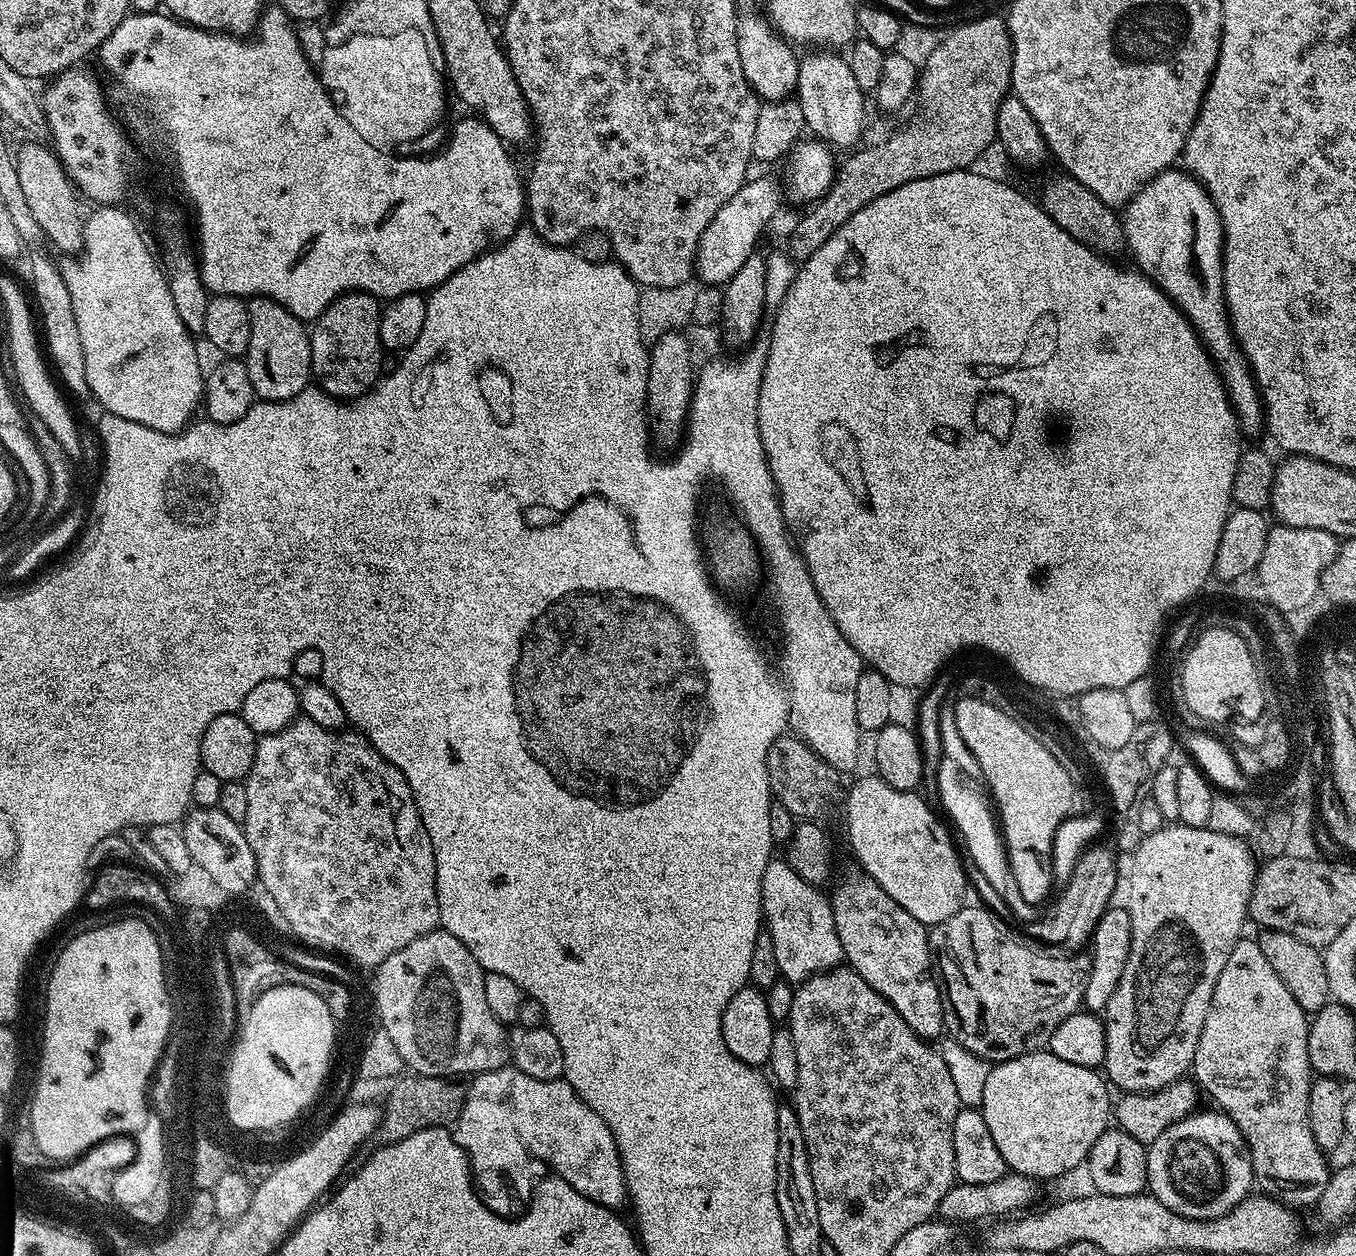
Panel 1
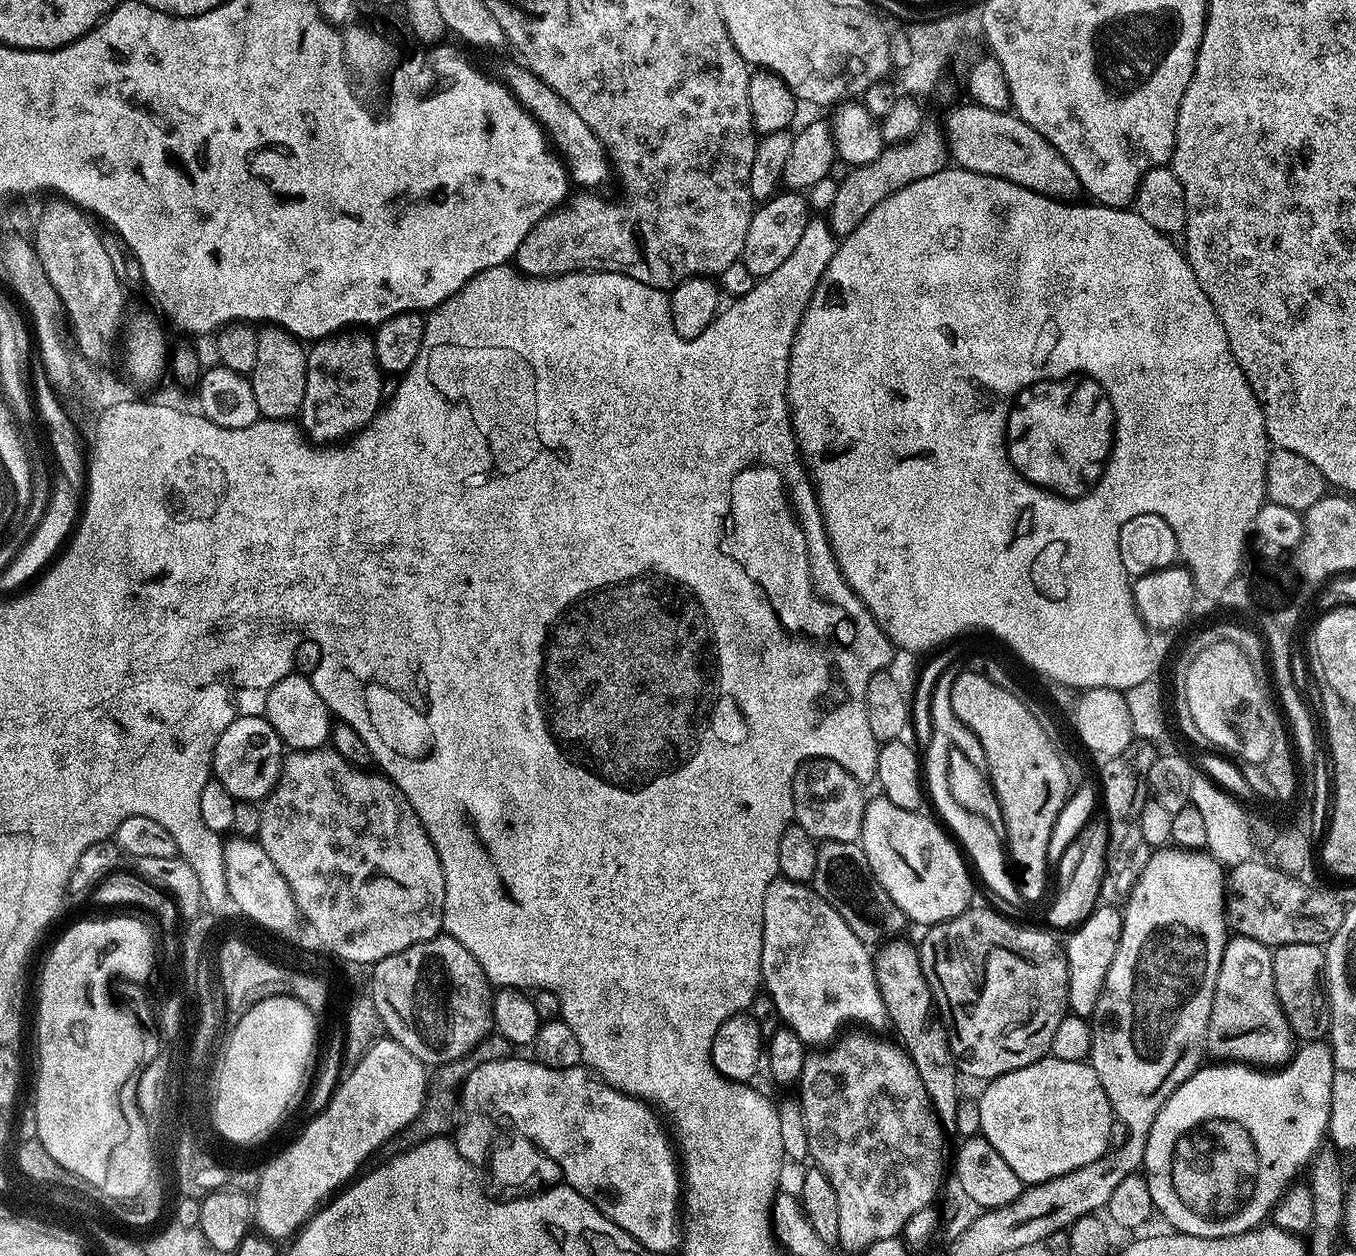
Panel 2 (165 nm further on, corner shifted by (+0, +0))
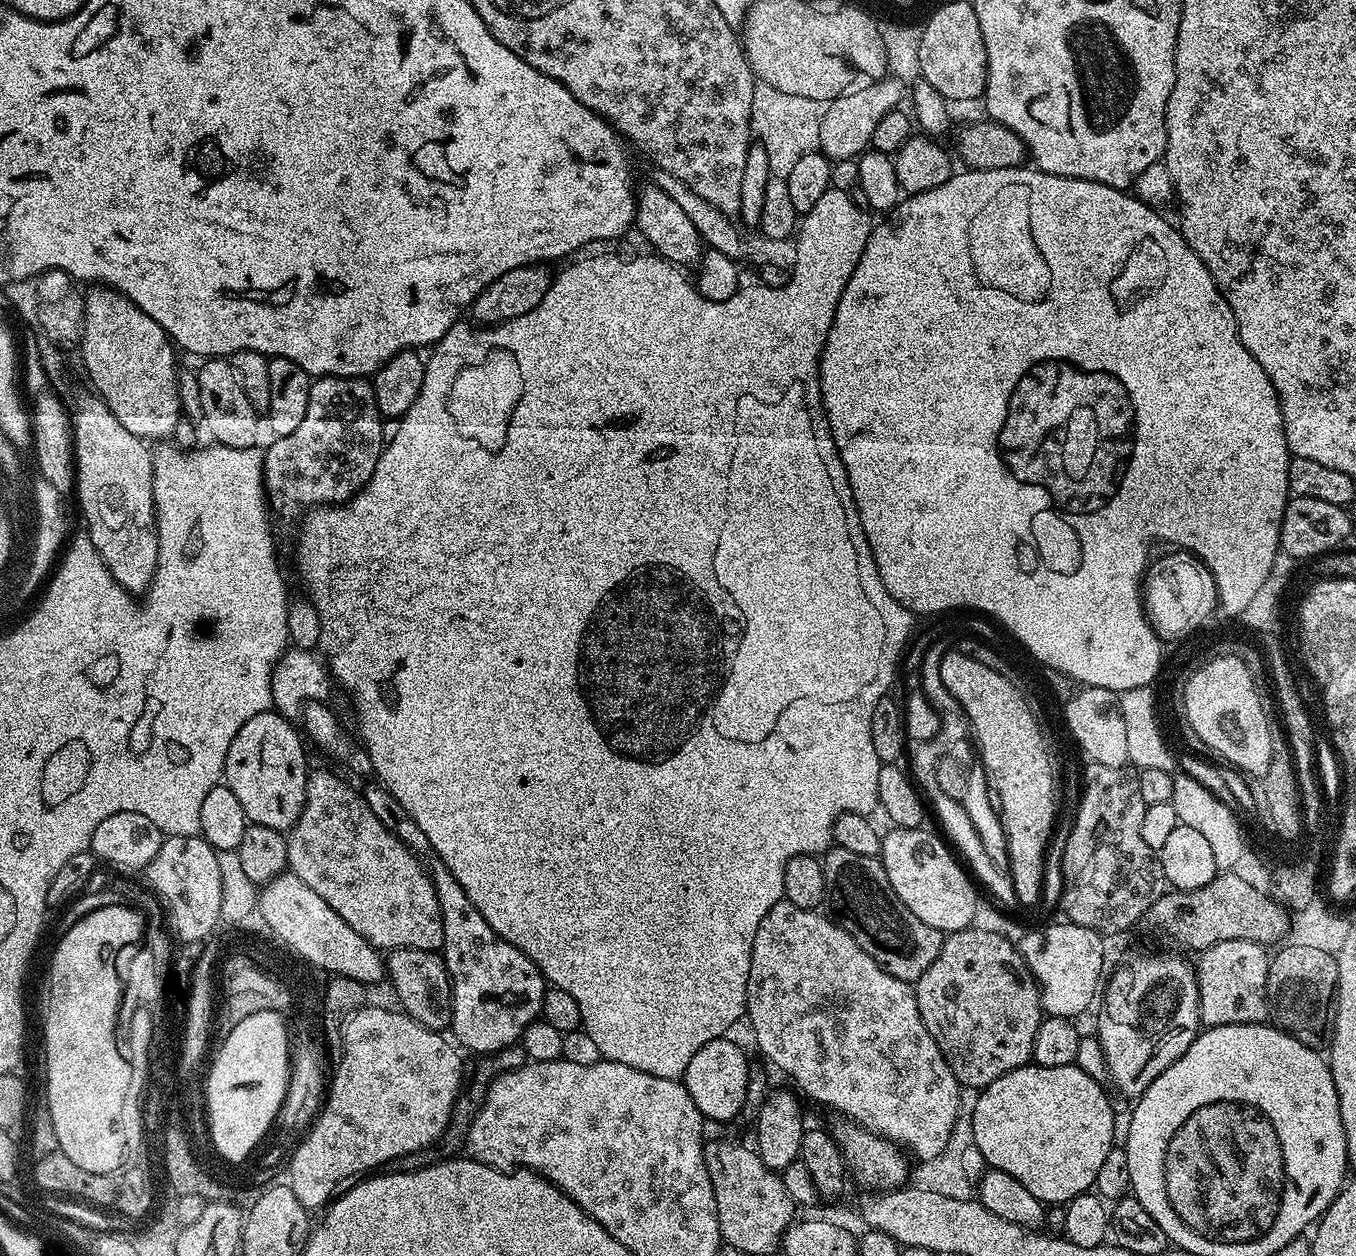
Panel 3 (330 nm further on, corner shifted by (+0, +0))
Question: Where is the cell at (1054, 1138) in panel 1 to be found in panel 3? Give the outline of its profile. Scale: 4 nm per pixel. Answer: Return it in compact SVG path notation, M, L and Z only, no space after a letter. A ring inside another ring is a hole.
M1029 1062L1024 1067L1014 1070L1010 1074L1002 1074L1002 1078L998 1078L994 1082L990 1082L979 1093L977 1104L974 1106L972 1114L973 1122L973 1142L978 1146L978 1150L982 1150L982 1158L988 1168L997 1168L1006 1174L1010 1174L1010 1178L1014 1178L1018 1182L1022 1182L1022 1186L1026 1186L1026 1190L1030 1194L1034 1194L1034 1198L1038 1198L1041 1204L1045 1206L1051 1205L1067 1205L1068 1201L1076 1196L1083 1196L1095 1185L1095 1179L1098 1177L1098 1170L1101 1169L1102 1163L1106 1161L1106 1156L1114 1146L1112 1140L1116 1136L1116 1116L1112 1113L1112 1104L1108 1101L1108 1096L1104 1093L1103 1083L1099 1079L1091 1077L1090 1074L1084 1073L1076 1064L1067 1064L1066 1066L1042 1066L1035 1062Z

